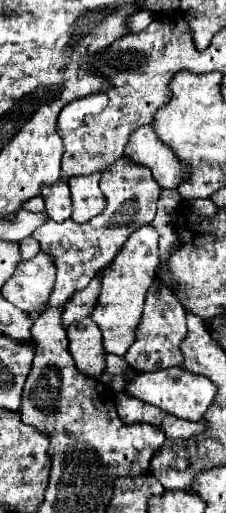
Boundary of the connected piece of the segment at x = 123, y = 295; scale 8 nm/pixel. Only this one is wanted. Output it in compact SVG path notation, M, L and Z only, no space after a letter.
M147 224L135 230L129 240L123 244L121 252L113 260L113 264L103 272L101 294L91 318L103 332L103 346L105 352L123 356L129 346L135 342L135 330L141 322L143 302L149 286L155 282L155 274L159 270L159 256L157 256L157 230Z

